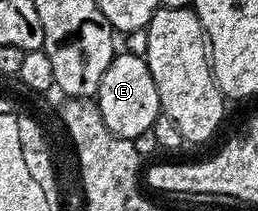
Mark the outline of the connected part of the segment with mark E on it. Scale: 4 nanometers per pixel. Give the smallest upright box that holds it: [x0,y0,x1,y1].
[97,51,161,138]

